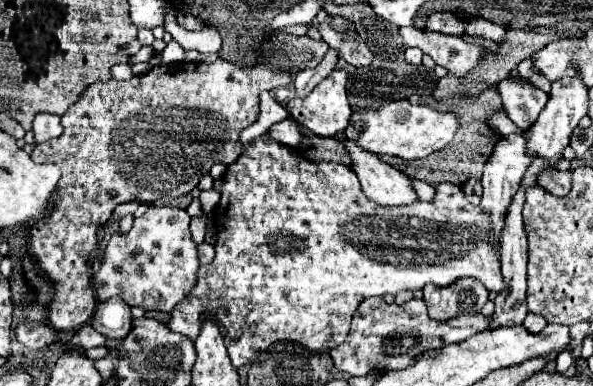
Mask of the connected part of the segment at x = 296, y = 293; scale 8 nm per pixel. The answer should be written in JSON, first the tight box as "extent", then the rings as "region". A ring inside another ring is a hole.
{"extent":[167,137,505,369],"region":[[[271,137],[253,139],[243,155],[227,167],[213,225],[217,229],[215,259],[199,267],[195,287],[185,301],[175,305],[167,327],[195,341],[203,321],[215,319],[225,329],[225,345],[235,369],[255,363],[255,353],[277,341],[293,341],[309,351],[337,347],[349,333],[355,309],[367,297],[419,291],[427,283],[445,287],[463,277],[479,279],[495,293],[505,289],[499,269],[501,253],[493,253],[493,245],[485,237],[481,207],[465,201],[461,187],[441,183],[433,203],[419,201],[409,207],[385,209],[363,195],[353,169],[309,161]]]}

